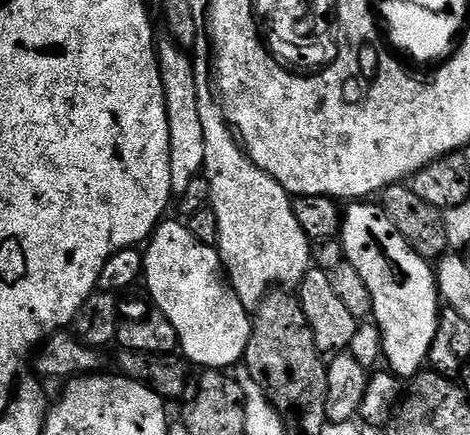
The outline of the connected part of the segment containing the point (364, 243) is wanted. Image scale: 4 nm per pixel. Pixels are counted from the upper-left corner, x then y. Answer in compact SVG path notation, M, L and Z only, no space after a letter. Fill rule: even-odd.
M354 201L345 208L340 242L345 262L351 263L356 273L364 277L364 285L368 285L368 293L374 302L372 319L378 324L382 334L382 353L385 362L390 362L389 370L402 381L413 379L427 366L438 328L440 296L435 268L427 259L420 257L420 253L416 253L416 249L412 249L408 241L404 241L400 229L392 225L392 217L388 217L386 208L374 201Z

